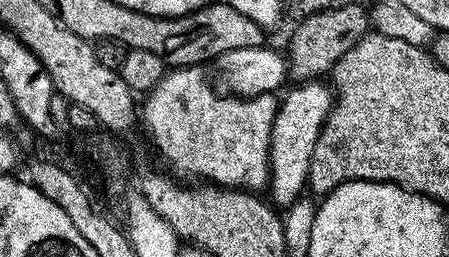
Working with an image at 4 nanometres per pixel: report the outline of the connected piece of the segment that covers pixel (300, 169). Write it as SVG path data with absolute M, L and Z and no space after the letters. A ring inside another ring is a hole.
M322 79L295 84L287 88L285 93L286 98L283 96L279 100L274 122L270 124L272 135L268 194L270 193L271 197L269 200L275 206L282 205L281 207L289 207L298 200L304 183L309 182L312 151L316 151L316 139L320 139L320 131L324 127L327 115L330 114L330 106L334 104L335 98L331 86Z

